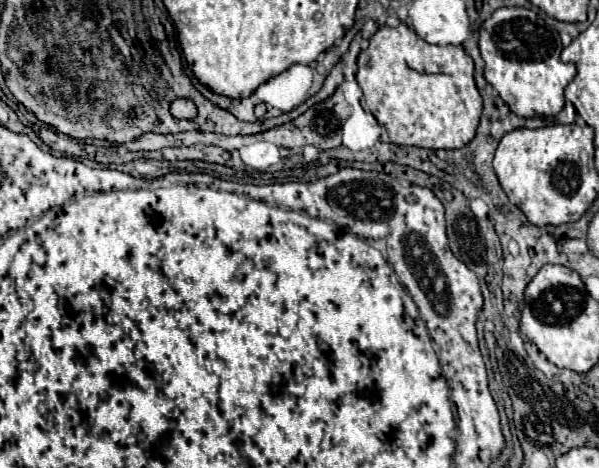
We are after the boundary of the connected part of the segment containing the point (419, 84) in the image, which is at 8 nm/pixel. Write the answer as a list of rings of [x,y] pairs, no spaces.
[[[399,24],[397,28],[383,26],[369,40],[369,48],[357,58],[357,82],[363,90],[363,109],[373,112],[377,122],[387,130],[389,142],[393,144],[449,150],[463,148],[477,132],[483,102],[473,80],[473,60],[461,46],[429,44],[421,40],[407,24]]]

